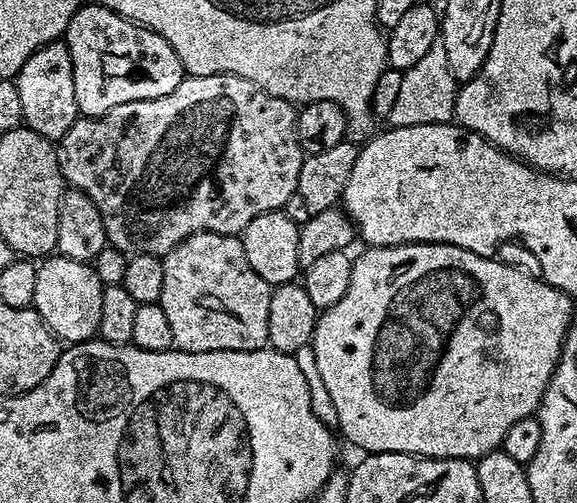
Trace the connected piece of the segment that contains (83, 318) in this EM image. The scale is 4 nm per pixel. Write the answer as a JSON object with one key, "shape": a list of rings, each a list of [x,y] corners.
{"shape":[[[52,254],[37,267],[33,307],[41,314],[51,333],[58,336],[60,341],[68,345],[80,344],[98,333],[101,322],[101,294],[104,287],[90,263]]]}

